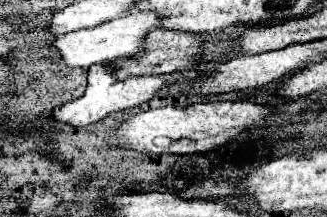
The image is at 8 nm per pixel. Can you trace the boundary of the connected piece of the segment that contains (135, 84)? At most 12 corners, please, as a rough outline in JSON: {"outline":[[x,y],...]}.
{"outline":[[88,70],[82,98],[50,112],[74,128],[148,102],[180,74],[118,80]]}

